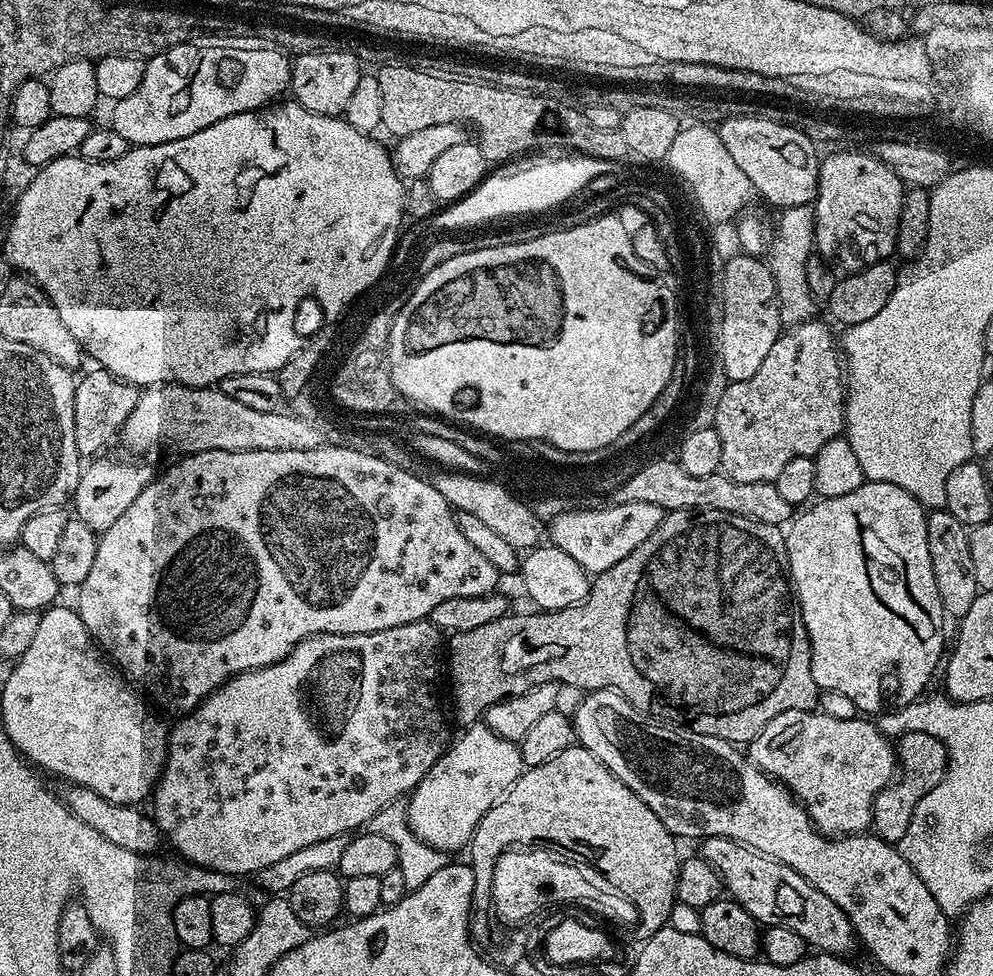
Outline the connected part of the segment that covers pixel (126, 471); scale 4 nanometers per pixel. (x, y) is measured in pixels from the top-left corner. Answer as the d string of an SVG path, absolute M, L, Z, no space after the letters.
M96 458L83 465L78 486L70 497L71 511L75 519L86 522L90 530L97 534L110 530L118 518L122 518L124 511L138 498L138 494L154 479L154 471L148 464L139 464L139 459L132 458L127 464L124 460L104 460Z

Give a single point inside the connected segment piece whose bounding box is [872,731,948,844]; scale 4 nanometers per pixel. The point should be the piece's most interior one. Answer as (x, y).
(922, 760)

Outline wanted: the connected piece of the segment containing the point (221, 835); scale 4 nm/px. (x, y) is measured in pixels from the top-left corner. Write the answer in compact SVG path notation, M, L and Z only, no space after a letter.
M431 619L415 620L390 630L378 630L370 634L318 634L307 636L298 642L276 664L267 664L264 668L251 668L249 672L239 672L225 684L221 684L198 708L181 715L180 720L166 736L166 755L160 778L154 785L150 797L151 815L160 827L163 839L168 840L185 856L189 865L225 872L228 875L248 878L252 872L259 874L266 866L282 862L286 854L302 850L322 838L334 838L355 833L363 829L369 820L378 814L378 810L395 804L407 797L413 788L422 782L422 778L438 762L450 743L448 720L440 709L440 700L436 697L436 679L442 676L442 633L433 626Z

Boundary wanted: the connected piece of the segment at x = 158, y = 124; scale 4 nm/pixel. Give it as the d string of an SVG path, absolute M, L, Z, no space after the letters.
M192 44L178 45L159 52L145 63L138 90L134 90L130 98L122 98L111 105L110 127L122 134L129 146L174 142L178 138L190 138L190 134L198 134L198 130L206 130L206 126L214 126L214 122L222 118L271 105L277 98L283 97L280 96L283 92L285 95L289 91L291 82L292 60L276 48L226 50L199 48Z

